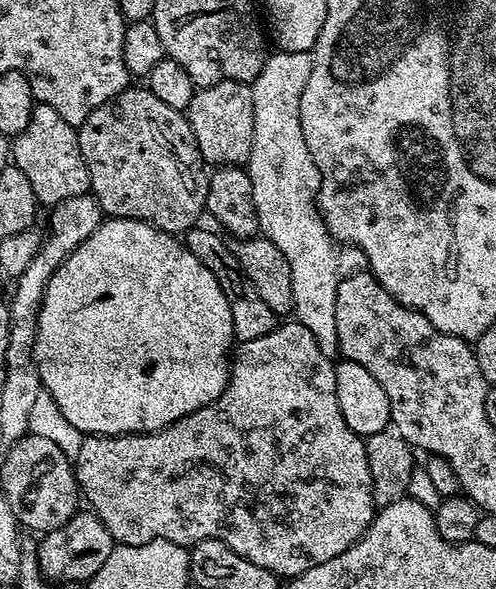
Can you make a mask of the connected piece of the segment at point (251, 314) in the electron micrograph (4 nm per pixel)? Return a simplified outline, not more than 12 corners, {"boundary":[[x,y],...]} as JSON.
{"boundary":[[194,227],[183,244],[215,275],[234,338],[277,328],[278,314],[237,266],[216,228]]}

